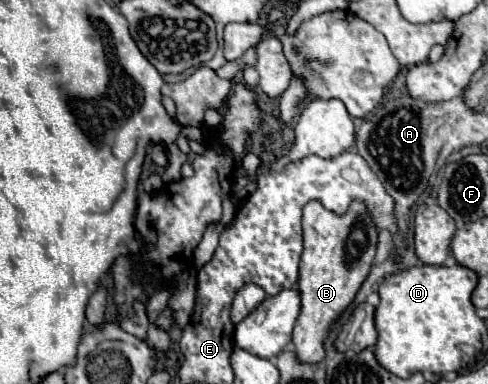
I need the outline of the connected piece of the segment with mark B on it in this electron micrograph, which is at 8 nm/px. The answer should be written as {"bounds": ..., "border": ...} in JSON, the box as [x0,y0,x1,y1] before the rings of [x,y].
{"bounds":[292,200,378,364],"border":[[[310,200],[304,206],[302,228],[304,252],[300,260],[298,282],[302,294],[302,310],[294,326],[292,342],[300,362],[316,364],[324,360],[322,340],[328,334],[328,328],[354,300],[358,288],[362,286],[372,268],[378,230],[374,228],[374,218],[370,216],[370,212],[366,212],[366,204],[362,204],[362,200],[354,200],[354,204],[350,204],[350,208],[342,216],[322,208],[318,200]]]}

